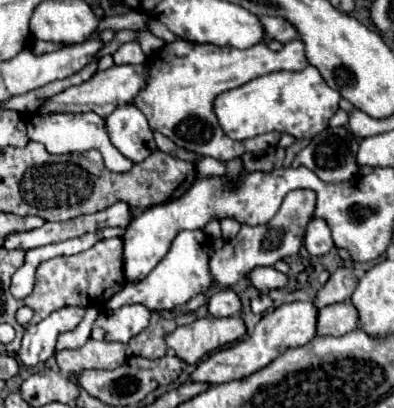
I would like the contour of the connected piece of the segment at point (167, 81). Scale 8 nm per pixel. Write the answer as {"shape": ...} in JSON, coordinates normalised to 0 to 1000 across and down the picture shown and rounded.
{"shape":[[[746,96],[721,110],[716,125],[695,130],[670,105],[650,105],[629,120],[594,120],[594,115],[548,115],[548,110],[482,110],[472,100],[442,100],[416,110],[401,135],[376,150],[376,203],[355,218],[355,233],[335,243],[335,257],[355,267],[386,321],[411,326],[452,360],[497,370],[508,380],[528,380],[558,395],[599,390],[629,370],[655,375],[675,370],[680,360],[701,360],[711,326],[670,326],[640,341],[594,346],[579,341],[574,326],[558,316],[538,252],[543,238],[629,203],[645,189],[690,179],[690,174],[761,174],[782,159],[772,135],[772,110],[761,96]]]}

